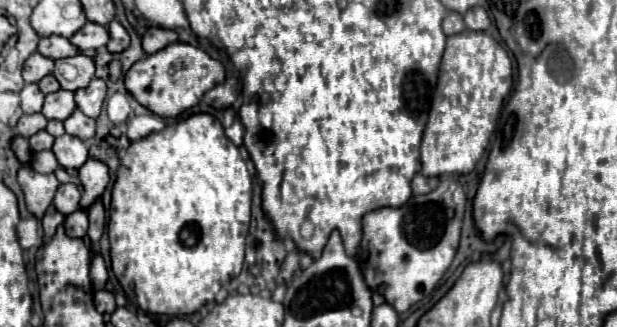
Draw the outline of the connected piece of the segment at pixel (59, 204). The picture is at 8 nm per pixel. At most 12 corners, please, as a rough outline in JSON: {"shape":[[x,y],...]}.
{"shape":[[60,184],[54,206],[64,216],[80,208],[76,184]]}

